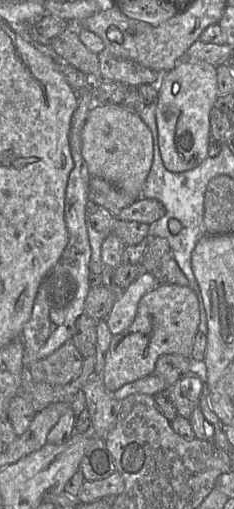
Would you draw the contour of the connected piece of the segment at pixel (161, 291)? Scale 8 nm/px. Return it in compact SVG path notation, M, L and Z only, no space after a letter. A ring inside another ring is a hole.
M161 284L145 294L138 303L132 324L112 336L102 374L105 388L115 392L127 383L154 373L157 359L163 354L191 357L199 323L198 299L189 286Z

